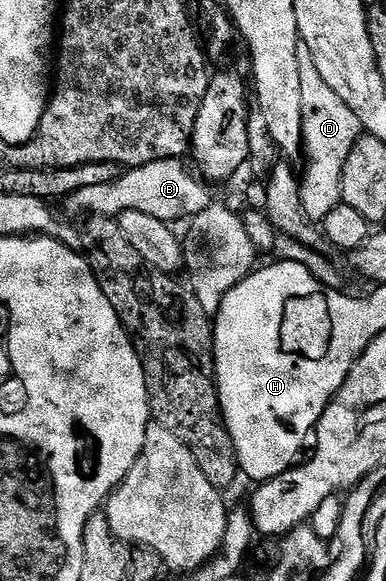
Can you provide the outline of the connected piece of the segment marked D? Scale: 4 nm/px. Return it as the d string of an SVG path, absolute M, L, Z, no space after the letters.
M298 46L299 57L299 94L302 98L303 123L301 141L305 163L305 176L299 179L301 205L309 219L322 221L337 204L341 203L341 174L343 165L349 156L349 150L361 138L361 122L349 106L342 101L339 93L319 77L319 69L315 69L315 61L311 53Z

